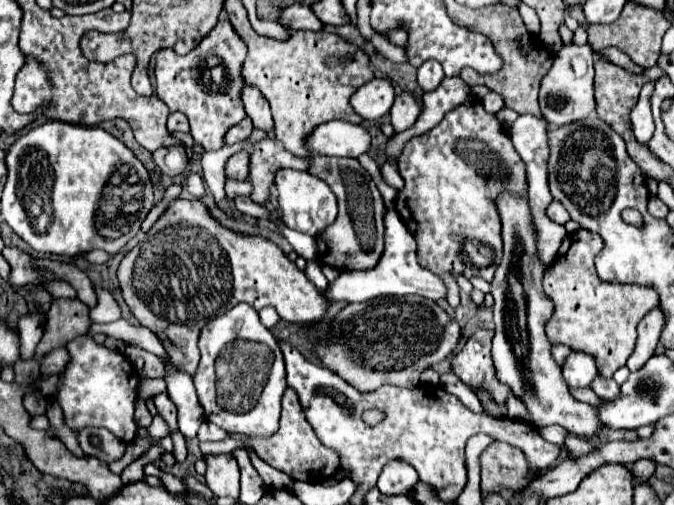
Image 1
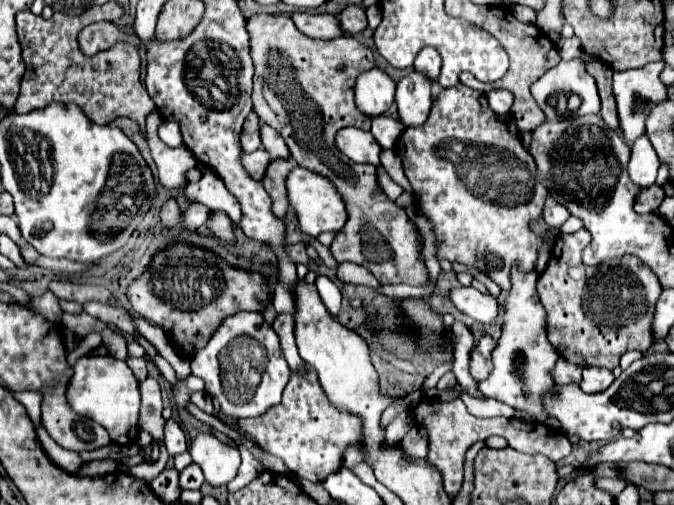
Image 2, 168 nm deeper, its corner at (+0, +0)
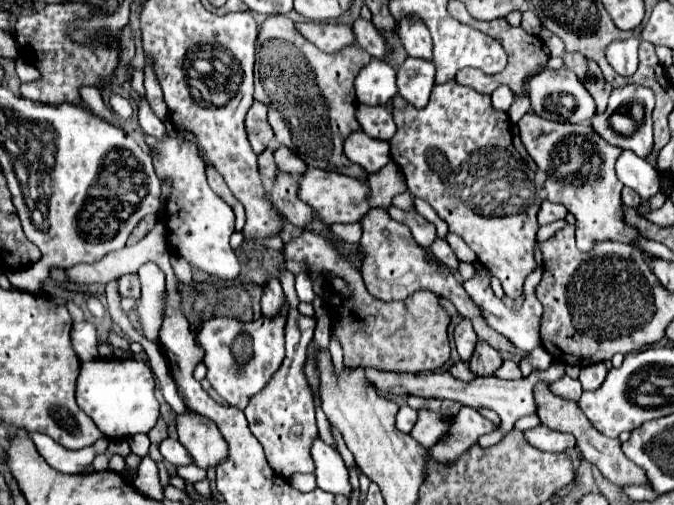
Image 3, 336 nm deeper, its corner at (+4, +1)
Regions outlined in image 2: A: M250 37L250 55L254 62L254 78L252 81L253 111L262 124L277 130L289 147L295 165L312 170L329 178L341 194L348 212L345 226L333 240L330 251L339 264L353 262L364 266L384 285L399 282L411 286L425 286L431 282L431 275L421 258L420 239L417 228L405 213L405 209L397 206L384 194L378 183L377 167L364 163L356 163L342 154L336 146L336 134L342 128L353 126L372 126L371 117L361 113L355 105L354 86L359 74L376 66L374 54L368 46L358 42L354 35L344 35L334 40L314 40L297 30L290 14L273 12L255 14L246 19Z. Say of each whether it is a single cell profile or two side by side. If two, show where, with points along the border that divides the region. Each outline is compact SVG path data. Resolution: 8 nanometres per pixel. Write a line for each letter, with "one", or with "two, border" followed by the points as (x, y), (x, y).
A: one

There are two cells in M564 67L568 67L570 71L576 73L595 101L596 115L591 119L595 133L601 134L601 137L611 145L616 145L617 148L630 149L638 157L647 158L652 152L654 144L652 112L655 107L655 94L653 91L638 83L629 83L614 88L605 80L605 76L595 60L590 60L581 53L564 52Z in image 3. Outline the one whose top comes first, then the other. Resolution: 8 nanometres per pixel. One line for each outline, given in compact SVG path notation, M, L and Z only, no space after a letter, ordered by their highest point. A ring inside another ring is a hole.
M564 52L564 67L568 67L570 71L576 73L595 101L596 114L603 114L614 87L605 80L605 76L595 60L590 60L581 53Z
M629 83L613 88L609 96L607 108L601 115L594 115L592 127L595 133L601 134L611 145L617 148L634 151L638 157L647 158L654 144L654 122L652 112L655 107L655 94L645 85Z

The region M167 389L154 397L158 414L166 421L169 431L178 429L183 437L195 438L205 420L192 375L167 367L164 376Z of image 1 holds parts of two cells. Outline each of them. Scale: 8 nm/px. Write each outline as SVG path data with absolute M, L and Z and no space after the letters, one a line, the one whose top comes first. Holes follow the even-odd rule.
M167 367L164 378L167 381L166 391L177 406L178 430L185 439L195 438L205 420L205 411L199 403L192 375Z
M167 391L160 392L160 394L156 394L154 400L157 412L159 412L158 414L160 414L162 419L166 421L166 425L168 425L169 431L172 432L175 429L178 429L177 406L173 403L171 397L169 397Z

